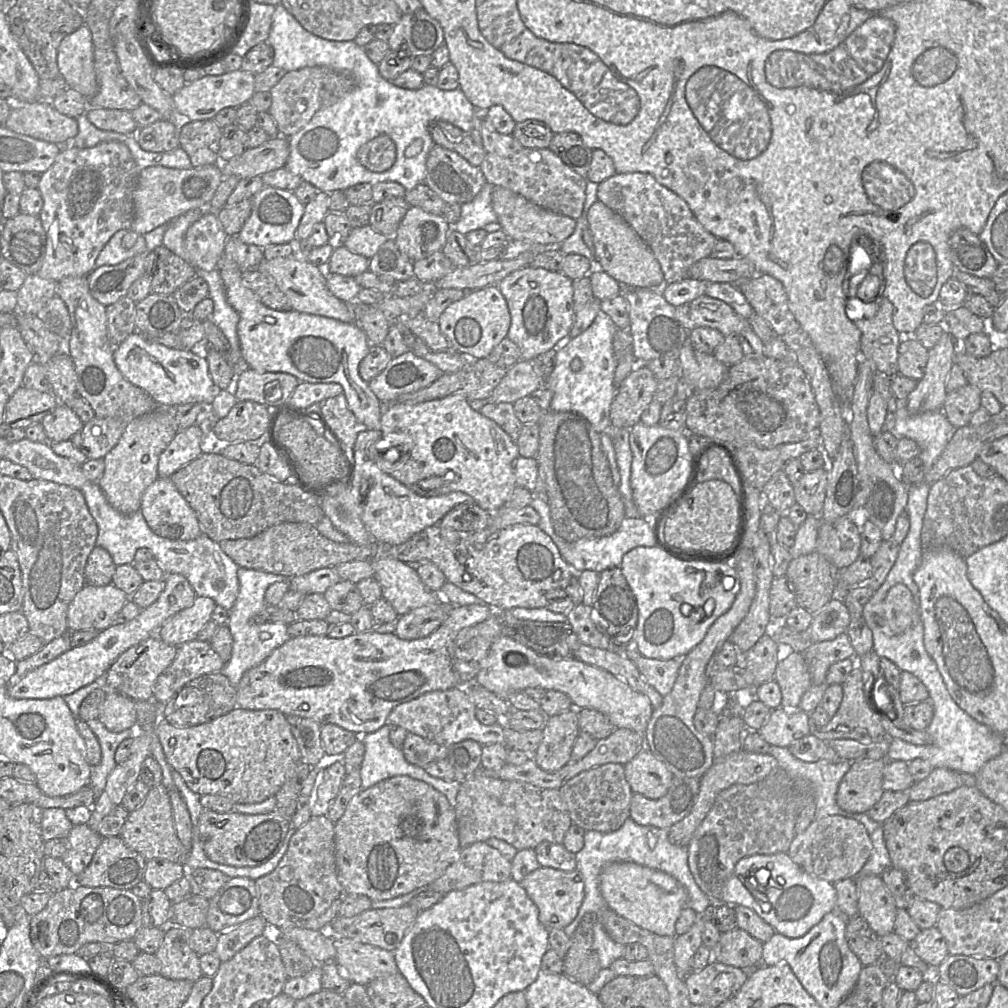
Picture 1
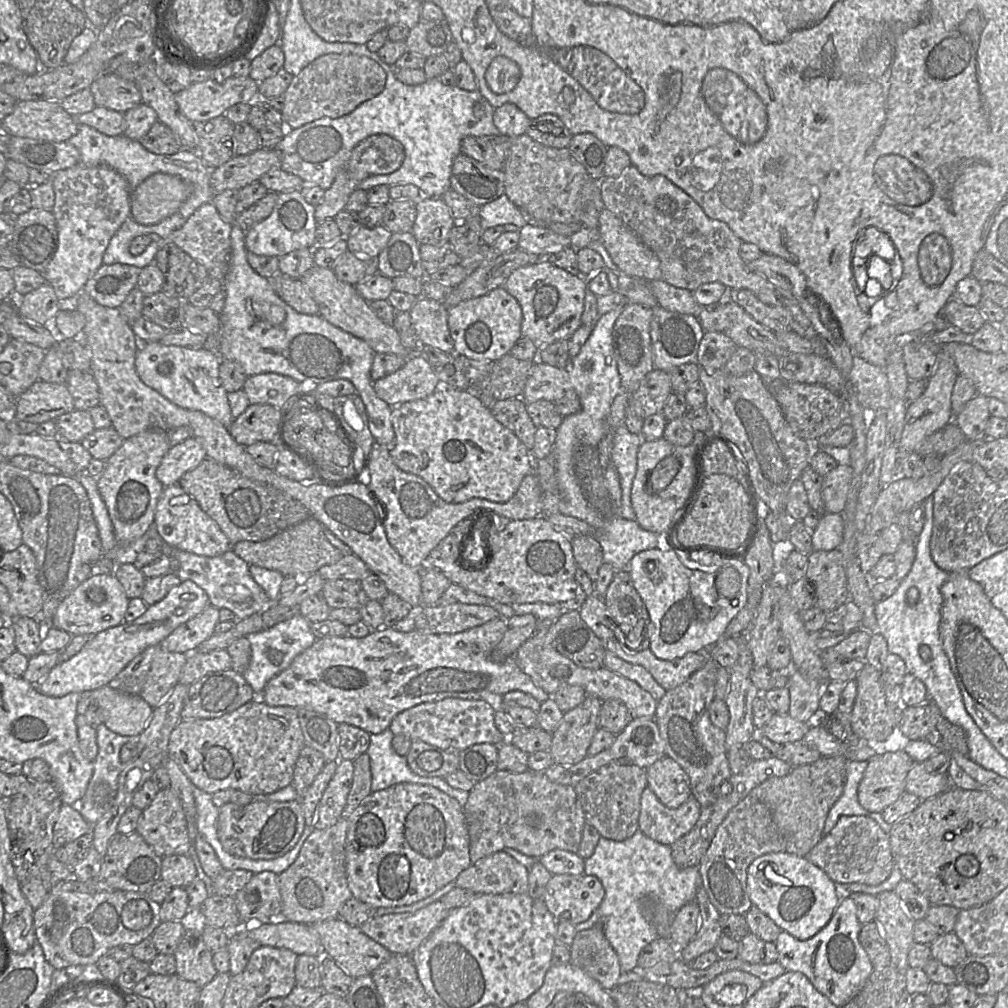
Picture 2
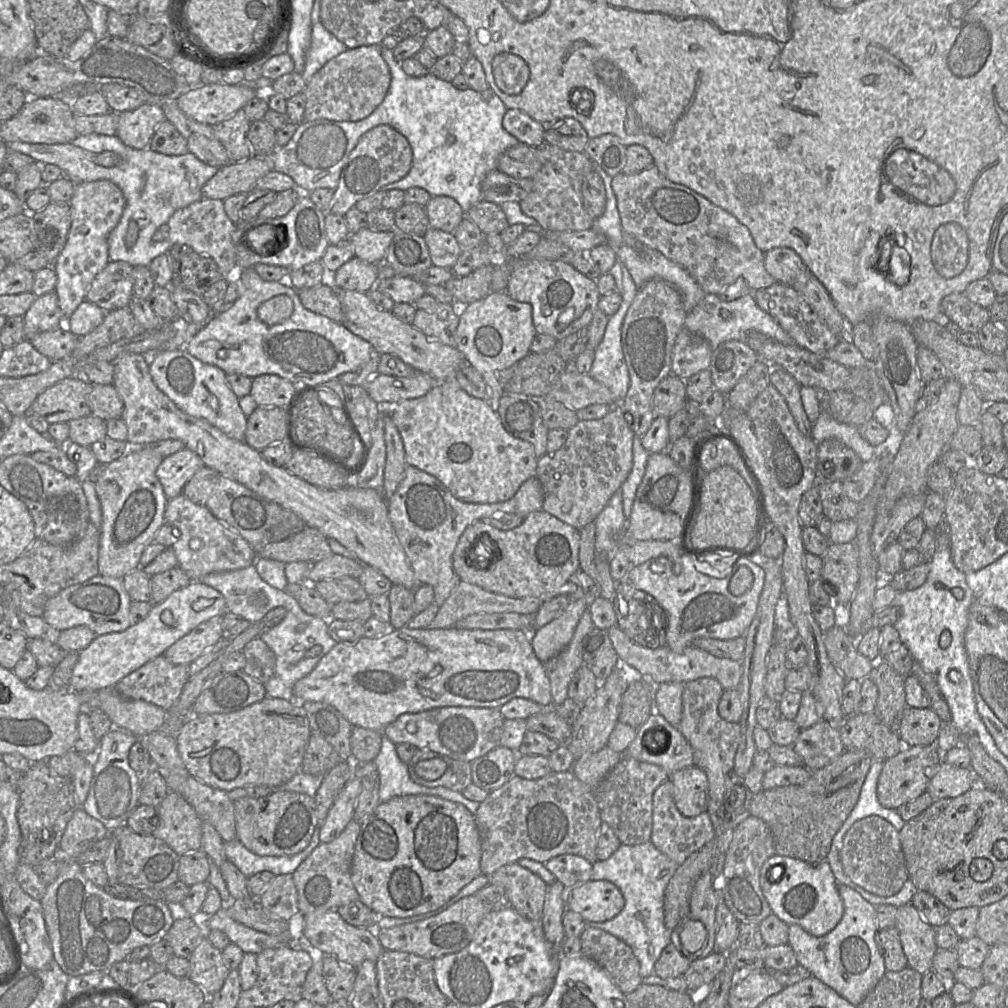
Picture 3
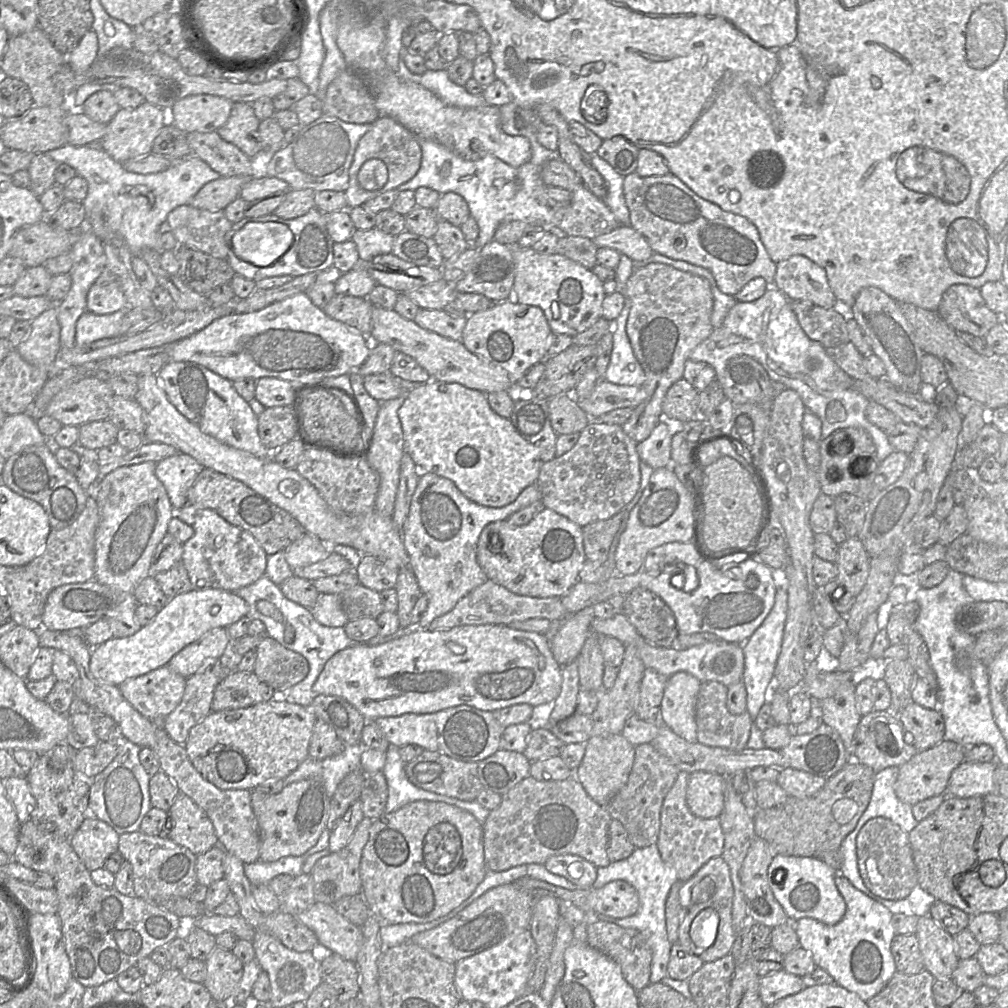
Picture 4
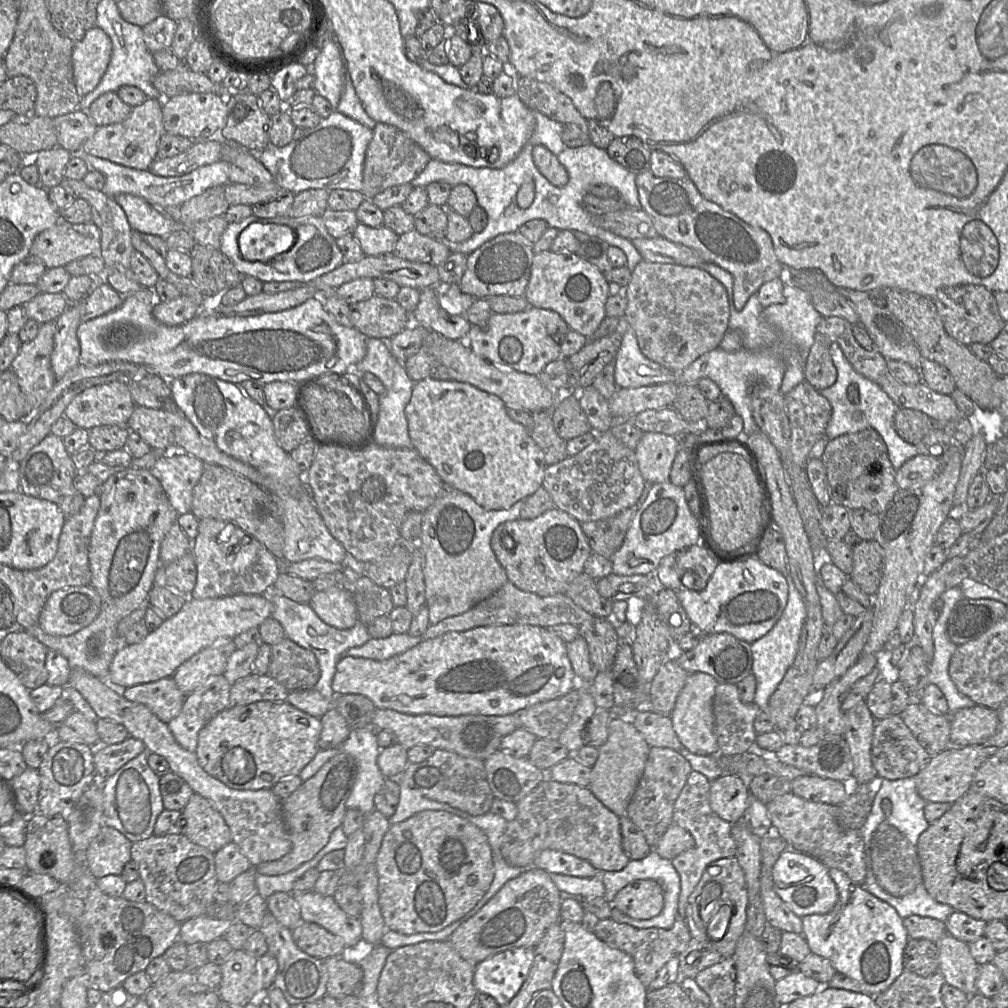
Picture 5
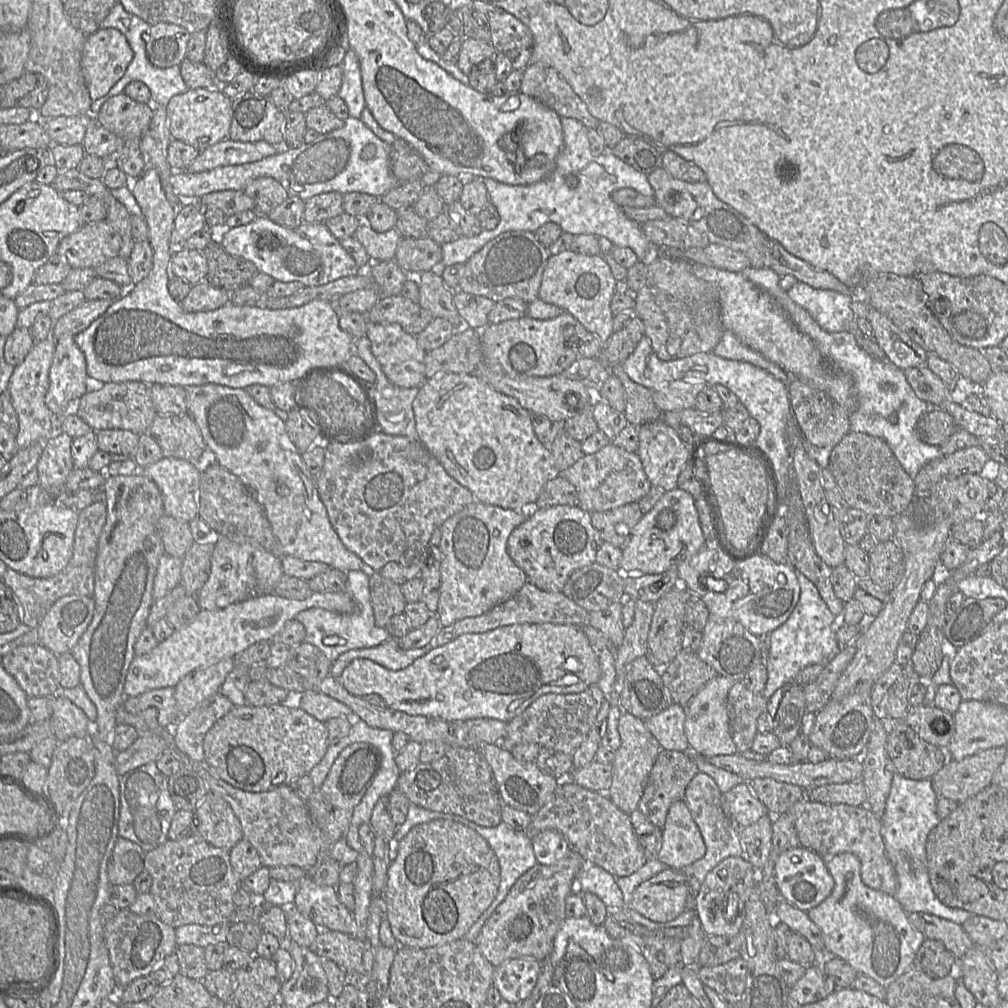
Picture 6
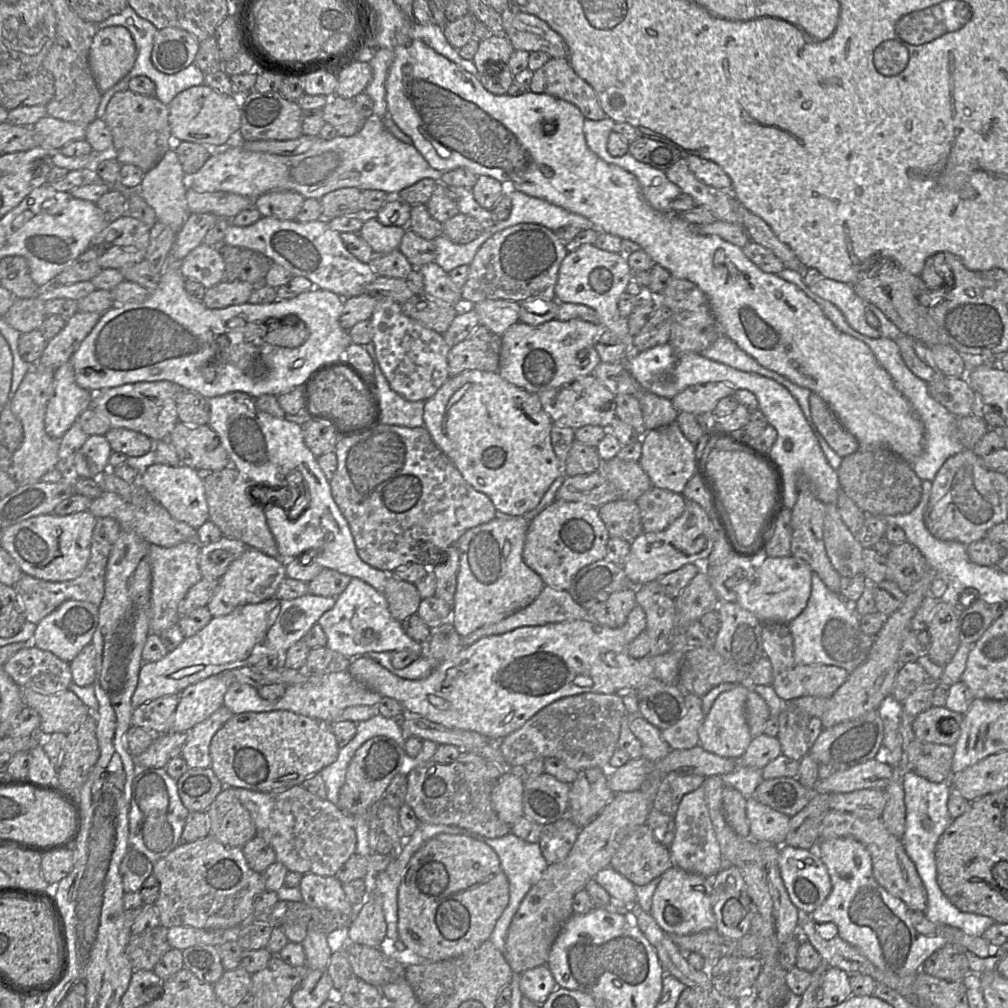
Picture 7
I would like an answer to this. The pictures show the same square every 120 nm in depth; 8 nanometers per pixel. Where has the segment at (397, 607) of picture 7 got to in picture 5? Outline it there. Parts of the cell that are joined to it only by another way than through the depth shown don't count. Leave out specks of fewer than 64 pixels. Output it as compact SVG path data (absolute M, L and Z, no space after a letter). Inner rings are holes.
M366 575L360 576L349 589L354 596L359 622L363 624L389 615L395 607L389 589L377 585Z

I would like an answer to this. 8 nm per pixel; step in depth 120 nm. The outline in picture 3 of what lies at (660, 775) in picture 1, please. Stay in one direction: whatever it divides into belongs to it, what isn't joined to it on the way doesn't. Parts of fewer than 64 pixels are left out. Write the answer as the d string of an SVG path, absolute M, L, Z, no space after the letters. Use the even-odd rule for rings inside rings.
M691 766L670 773L668 778L673 784L674 802L685 817L695 817L707 812L708 779L705 772Z

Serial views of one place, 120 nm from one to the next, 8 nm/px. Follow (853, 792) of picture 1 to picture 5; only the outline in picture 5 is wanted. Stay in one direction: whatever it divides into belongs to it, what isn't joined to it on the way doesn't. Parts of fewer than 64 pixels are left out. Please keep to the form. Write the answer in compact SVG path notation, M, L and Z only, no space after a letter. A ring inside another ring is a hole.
M987 745L949 746L940 753L932 755L929 762L914 776L918 794L926 802L954 803L969 791L977 770L997 748L999 747Z

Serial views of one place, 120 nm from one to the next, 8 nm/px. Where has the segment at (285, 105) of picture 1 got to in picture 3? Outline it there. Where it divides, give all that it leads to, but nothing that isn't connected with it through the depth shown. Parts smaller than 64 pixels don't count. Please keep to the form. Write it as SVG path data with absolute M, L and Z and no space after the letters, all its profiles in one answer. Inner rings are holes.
M380 45L349 48L327 61L306 83L304 121L364 119L381 104L390 82L390 69L381 55Z

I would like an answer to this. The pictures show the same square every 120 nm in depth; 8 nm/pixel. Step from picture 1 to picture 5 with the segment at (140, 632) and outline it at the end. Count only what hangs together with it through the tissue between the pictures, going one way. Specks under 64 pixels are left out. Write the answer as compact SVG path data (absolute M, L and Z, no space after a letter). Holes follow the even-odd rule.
M233 595L200 600L188 597L177 614L164 619L163 623L156 630L149 632L144 640L137 644L123 643L111 662L109 674L105 680L112 687L124 689L172 677L180 665L202 649L225 639L233 639L250 628L258 628L264 620L271 617L273 609L273 603L263 595Z

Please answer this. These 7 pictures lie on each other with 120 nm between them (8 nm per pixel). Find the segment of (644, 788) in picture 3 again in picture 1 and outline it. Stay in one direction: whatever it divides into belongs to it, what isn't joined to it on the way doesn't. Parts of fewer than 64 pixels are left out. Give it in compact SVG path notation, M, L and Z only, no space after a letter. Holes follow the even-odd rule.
M607 763L593 767L568 780L558 790L572 825L580 826L585 831L613 832L630 817L633 791L625 777L624 765Z

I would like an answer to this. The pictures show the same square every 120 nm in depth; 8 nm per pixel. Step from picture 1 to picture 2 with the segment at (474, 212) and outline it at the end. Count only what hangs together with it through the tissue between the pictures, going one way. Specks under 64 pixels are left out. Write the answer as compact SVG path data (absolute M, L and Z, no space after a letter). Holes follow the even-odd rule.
M505 194L480 206L479 217L480 227L483 230L506 224L522 228L530 223L526 215Z

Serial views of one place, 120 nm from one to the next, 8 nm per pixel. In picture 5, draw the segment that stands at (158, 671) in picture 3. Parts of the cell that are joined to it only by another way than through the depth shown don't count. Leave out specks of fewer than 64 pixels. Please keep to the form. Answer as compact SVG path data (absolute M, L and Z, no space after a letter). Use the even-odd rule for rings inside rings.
M173 677L137 684L120 689L120 692L128 701L147 706L166 724L181 712L186 696L178 688Z

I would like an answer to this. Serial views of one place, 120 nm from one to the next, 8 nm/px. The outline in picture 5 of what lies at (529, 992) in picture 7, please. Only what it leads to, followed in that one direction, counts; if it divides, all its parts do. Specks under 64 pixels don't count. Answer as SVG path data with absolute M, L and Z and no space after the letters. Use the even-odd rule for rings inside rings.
M534 948L509 949L477 963L473 983L478 993L492 996L499 1006L509 1003L531 971Z

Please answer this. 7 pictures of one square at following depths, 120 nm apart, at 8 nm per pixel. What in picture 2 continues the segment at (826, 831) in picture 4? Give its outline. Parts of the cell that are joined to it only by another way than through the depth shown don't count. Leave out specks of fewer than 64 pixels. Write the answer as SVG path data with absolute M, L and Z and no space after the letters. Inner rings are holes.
M843 755L822 757L812 764L793 767L785 776L770 778L748 794L769 808L785 840L786 852L806 857L823 838L827 815L844 789L847 763Z

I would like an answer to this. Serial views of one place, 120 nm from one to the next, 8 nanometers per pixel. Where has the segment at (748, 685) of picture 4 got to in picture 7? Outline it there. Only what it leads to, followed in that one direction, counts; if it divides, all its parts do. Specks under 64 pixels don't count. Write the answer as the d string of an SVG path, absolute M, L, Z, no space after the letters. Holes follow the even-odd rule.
M814 572L811 581L811 593L805 609L788 623L794 641L794 659L800 665L834 665L850 673L867 659L874 636L861 631L860 615L851 603L829 590Z

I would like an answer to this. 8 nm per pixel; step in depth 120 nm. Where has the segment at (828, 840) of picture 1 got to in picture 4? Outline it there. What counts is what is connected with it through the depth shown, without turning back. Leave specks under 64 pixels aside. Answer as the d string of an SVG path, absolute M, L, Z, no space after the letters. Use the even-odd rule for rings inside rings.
M875 817L867 821L857 835L856 853L860 876L875 895L887 900L901 900L918 884L908 834L891 820Z

